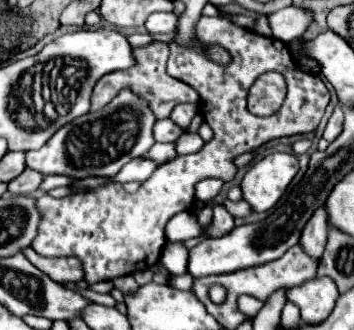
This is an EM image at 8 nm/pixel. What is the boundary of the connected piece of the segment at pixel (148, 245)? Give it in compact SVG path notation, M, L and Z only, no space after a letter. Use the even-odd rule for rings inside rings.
M200 17L196 25L196 39L198 43L220 45L226 49L232 57L230 63L222 67L210 61L200 45L186 47L170 41L168 75L188 83L198 91L202 117L208 125L212 125L214 137L206 141L198 153L176 157L160 165L152 177L144 181L144 187L138 191L140 195L126 195L118 183L106 185L106 179L102 177L90 177L74 183L76 187L94 187L96 191L92 193L68 195L62 199L42 195L38 199L38 209L42 213L40 231L32 243L36 253L78 257L86 271L88 283L108 281L154 267L164 247L166 223L172 219L172 213L194 209L194 185L198 181L214 177L229 182L237 173L237 167L232 161L238 155L252 152L272 139L306 135L318 127L330 103L330 93L320 75L298 69L286 43L236 27L228 19L220 17ZM268 71L278 71L284 75L288 95L276 115L256 117L246 109L246 95L252 83Z

